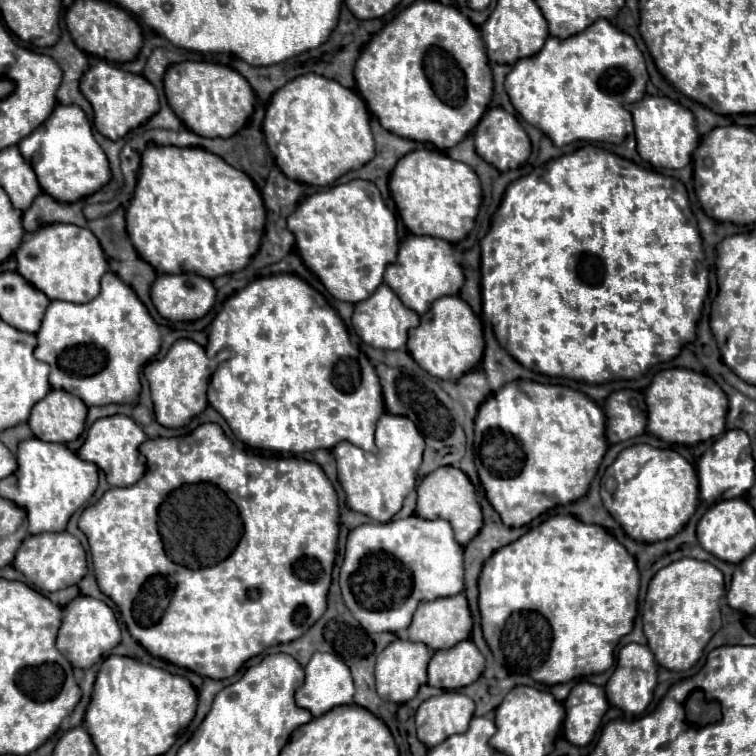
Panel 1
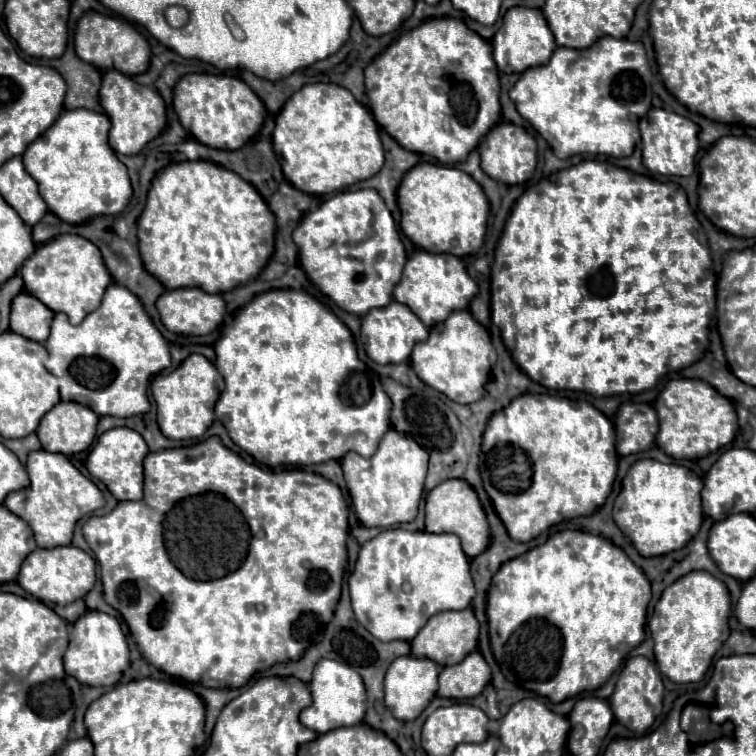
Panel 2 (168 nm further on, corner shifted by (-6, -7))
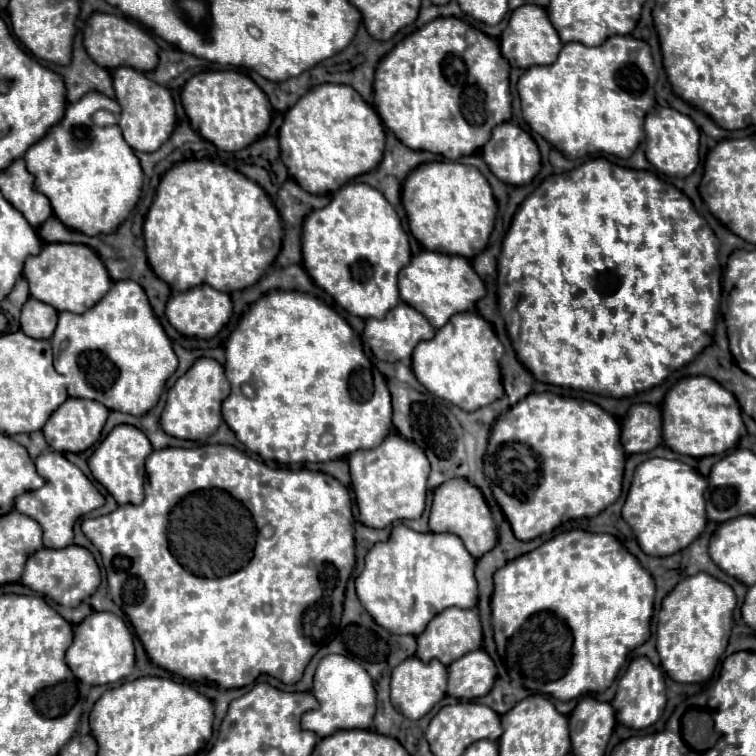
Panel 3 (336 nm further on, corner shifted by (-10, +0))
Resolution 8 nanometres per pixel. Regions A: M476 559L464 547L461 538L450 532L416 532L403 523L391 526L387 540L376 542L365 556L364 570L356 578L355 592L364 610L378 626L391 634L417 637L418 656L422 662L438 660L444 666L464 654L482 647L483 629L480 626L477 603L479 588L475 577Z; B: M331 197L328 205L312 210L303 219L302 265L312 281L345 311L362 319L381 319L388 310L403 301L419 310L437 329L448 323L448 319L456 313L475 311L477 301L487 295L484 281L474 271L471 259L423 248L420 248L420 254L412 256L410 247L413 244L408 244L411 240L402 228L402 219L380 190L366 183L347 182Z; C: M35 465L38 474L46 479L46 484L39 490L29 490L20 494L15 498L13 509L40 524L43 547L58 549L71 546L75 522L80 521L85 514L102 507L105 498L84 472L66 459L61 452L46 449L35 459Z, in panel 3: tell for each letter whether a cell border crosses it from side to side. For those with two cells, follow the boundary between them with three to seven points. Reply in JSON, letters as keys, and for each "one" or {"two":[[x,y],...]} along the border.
{"A":{"two":[[476,609],[454,606],[446,607],[424,627],[418,636]]},"B":{"two":[[412,256],[397,274],[397,285],[401,300]]},"C":"one"}

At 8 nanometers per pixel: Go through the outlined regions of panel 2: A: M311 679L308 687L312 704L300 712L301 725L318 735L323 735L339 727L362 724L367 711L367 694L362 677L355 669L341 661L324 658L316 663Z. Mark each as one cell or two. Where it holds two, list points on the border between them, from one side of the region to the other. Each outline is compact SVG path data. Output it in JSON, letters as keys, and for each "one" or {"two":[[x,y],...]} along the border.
{"A":"one"}

